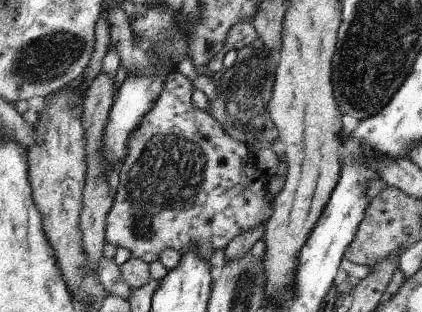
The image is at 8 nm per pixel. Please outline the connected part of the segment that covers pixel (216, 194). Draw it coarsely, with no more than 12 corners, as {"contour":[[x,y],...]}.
{"contour":[[172,70],[127,141],[105,240],[209,258],[271,176]]}

